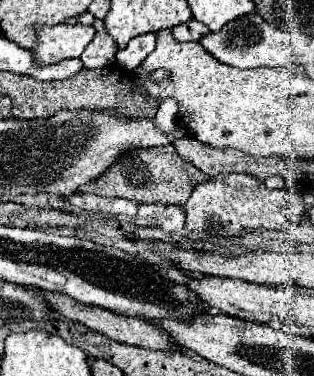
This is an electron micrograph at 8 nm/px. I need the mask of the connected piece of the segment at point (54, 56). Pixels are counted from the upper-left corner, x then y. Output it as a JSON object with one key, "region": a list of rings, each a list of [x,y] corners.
{"region":[[[56,24],[38,26],[38,46],[32,50],[40,64],[54,64],[66,58],[78,58],[94,36],[94,26]]]}

